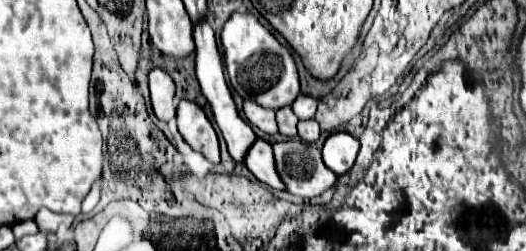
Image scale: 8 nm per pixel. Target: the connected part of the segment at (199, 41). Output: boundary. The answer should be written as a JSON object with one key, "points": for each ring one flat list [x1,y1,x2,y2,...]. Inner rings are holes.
{"points":[[200,20,200,24,194,24,194,44,196,44,196,74,198,74,198,80,200,80,200,86,202,86,202,94,208,98,210,106,212,106,212,112,214,112,214,118,216,118,216,124,218,128,222,130,222,136,226,140,226,146,228,146,228,152,230,156,236,160,236,162,244,162,244,156,248,154,248,148,252,148,252,144,256,142,256,134,254,130,248,126,248,122,244,122,238,112,236,112,236,106,234,106,234,100,232,100,232,94,228,90,228,84,224,80,224,68,222,68,222,58,220,58,220,52,216,48,216,38,214,38,214,30,210,26,208,20]]}

